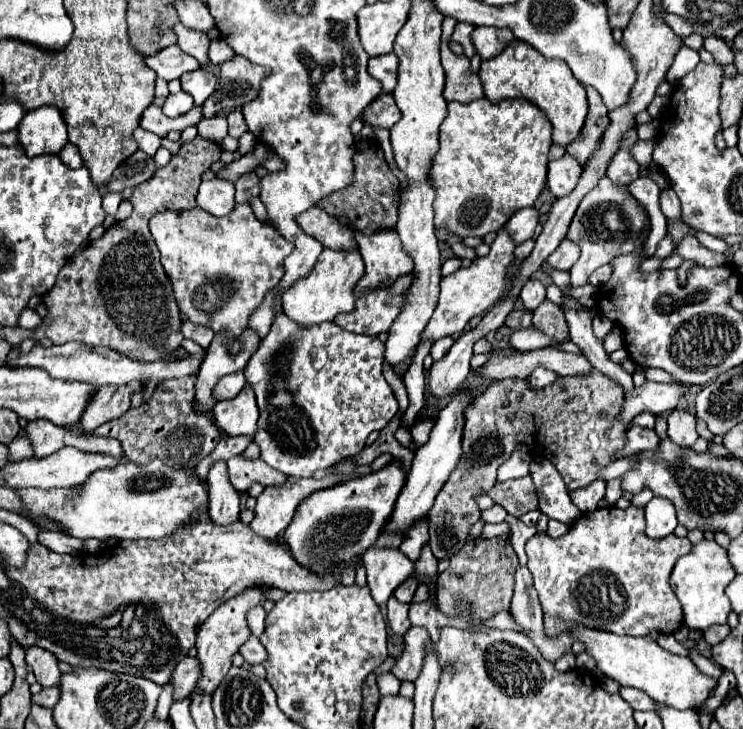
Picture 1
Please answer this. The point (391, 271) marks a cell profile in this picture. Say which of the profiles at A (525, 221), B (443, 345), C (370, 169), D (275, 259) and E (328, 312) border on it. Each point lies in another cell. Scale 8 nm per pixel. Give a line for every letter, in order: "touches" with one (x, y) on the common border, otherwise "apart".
A: apart
B: apart
C: touches (368, 234)
D: apart
E: touches (363, 272)

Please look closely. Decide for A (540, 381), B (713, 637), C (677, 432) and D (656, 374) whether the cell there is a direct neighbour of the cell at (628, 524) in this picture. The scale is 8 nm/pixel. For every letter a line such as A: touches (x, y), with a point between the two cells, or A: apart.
A: apart
B: apart
C: apart
D: apart

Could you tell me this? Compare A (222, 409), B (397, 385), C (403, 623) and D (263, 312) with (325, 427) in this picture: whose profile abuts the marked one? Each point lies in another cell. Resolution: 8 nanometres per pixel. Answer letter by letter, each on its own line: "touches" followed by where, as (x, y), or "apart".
A: touches (256, 406)
B: touches (389, 386)
C: apart
D: touches (271, 320)

